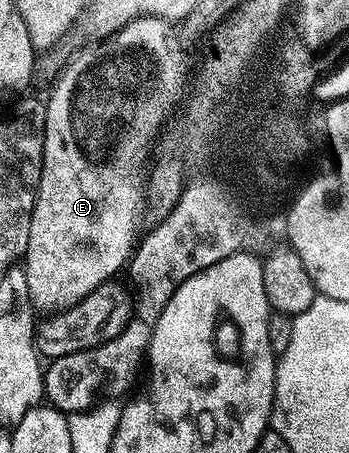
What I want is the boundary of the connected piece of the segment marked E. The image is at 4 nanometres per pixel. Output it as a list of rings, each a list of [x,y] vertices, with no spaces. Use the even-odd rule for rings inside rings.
[[[135,17],[126,23],[116,33],[97,40],[96,45],[88,45],[80,49],[64,65],[52,94],[46,97],[48,110],[46,111],[46,131],[44,132],[44,158],[42,159],[42,179],[38,183],[34,211],[30,219],[30,239],[22,258],[22,268],[26,275],[26,287],[32,300],[33,309],[44,315],[60,312],[77,305],[86,295],[90,295],[99,285],[107,285],[120,268],[129,264],[141,236],[140,224],[145,224],[145,189],[148,183],[150,158],[154,153],[154,146],[161,136],[160,128],[164,120],[172,113],[172,108],[180,101],[184,93],[184,80],[188,77],[188,61],[184,58],[185,42],[182,40],[177,26],[170,21],[163,21],[160,17]]]

